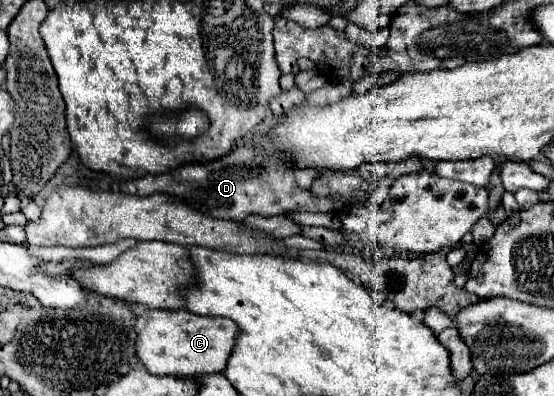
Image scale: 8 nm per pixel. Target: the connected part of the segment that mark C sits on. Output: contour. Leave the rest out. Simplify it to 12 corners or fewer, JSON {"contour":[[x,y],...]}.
{"contour":[[155,309],[137,319],[153,375],[221,373],[239,327]]}

